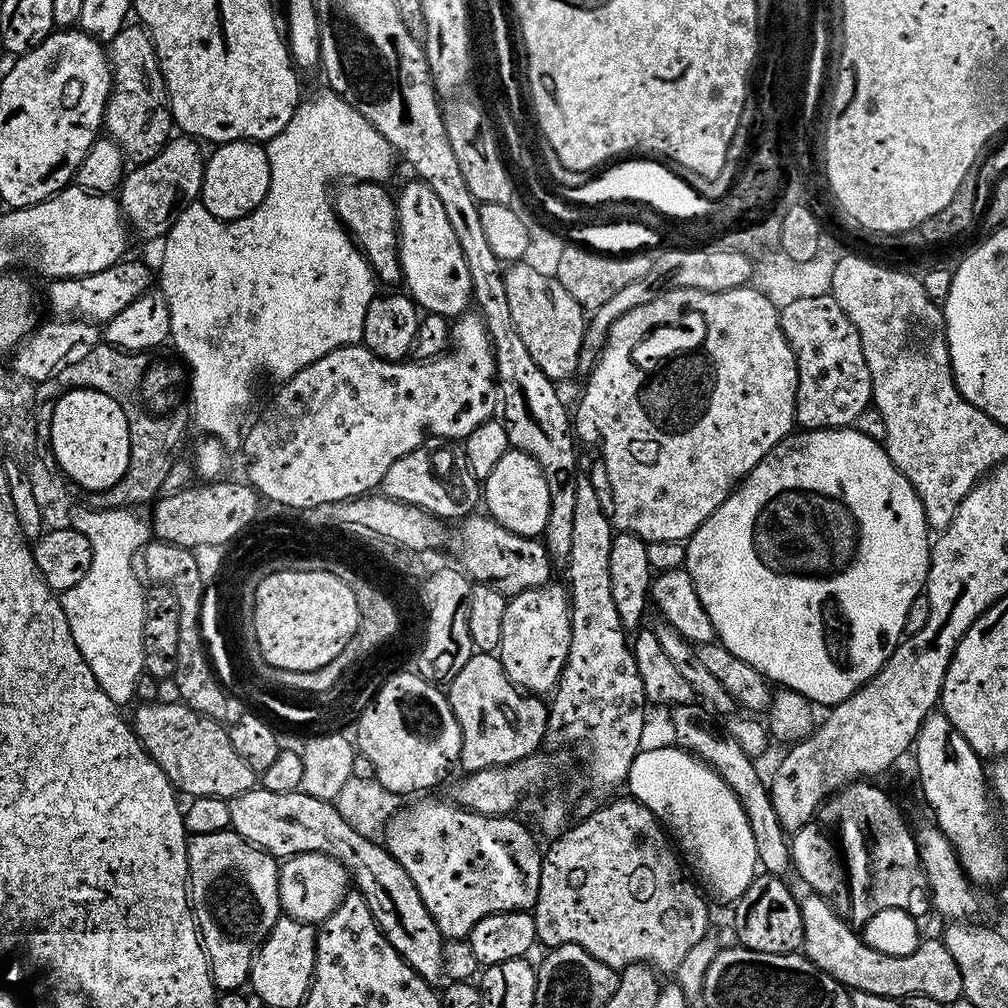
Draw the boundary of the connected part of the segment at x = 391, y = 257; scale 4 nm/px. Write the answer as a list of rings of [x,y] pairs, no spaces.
[[[352,182],[349,185],[349,188],[334,200],[334,211],[340,217],[341,224],[354,237],[355,243],[364,247],[363,255],[372,265],[377,281],[381,285],[399,285],[404,279],[404,267],[400,265],[397,209],[393,201],[392,204],[388,201],[388,192],[379,183]]]

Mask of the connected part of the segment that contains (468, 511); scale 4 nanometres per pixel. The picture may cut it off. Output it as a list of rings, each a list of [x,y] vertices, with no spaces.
[[[428,451],[412,452],[406,458],[394,462],[394,466],[390,466],[384,475],[383,495],[420,508],[444,522],[463,521],[477,511],[476,503],[480,504],[482,500],[481,489],[476,489],[475,478],[454,453]]]

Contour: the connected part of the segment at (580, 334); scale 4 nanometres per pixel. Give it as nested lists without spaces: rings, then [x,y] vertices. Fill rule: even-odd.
[[[526,262],[515,263],[509,268],[511,269],[508,274],[505,273],[504,281],[508,311],[513,318],[515,331],[520,334],[525,348],[532,354],[530,358],[533,364],[539,367],[552,383],[560,384],[560,382],[570,379],[580,368],[580,360],[586,342],[587,311],[584,305],[577,302],[562,286],[560,281],[551,282]]]

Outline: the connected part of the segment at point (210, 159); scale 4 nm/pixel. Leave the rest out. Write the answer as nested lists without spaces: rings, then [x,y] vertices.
[[[256,142],[222,144],[213,152],[216,153],[207,157],[204,170],[204,190],[202,193],[204,208],[212,217],[221,222],[247,220],[253,212],[257,212],[268,201],[272,185],[272,167],[268,161],[268,153]]]

